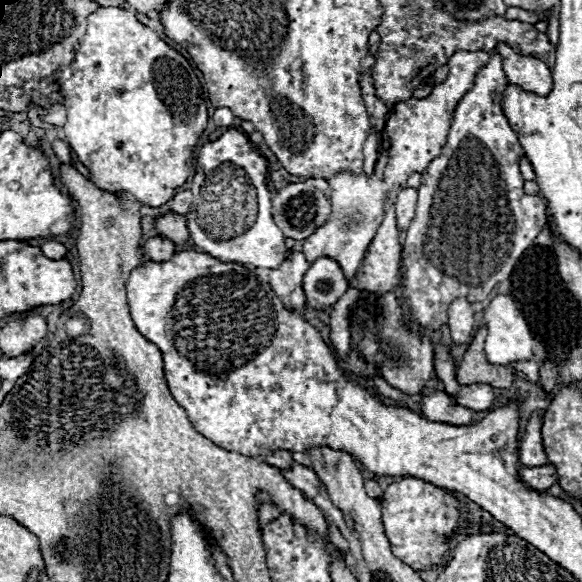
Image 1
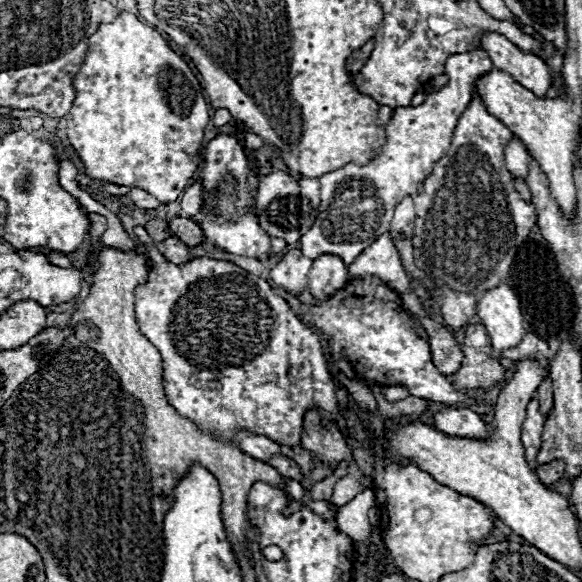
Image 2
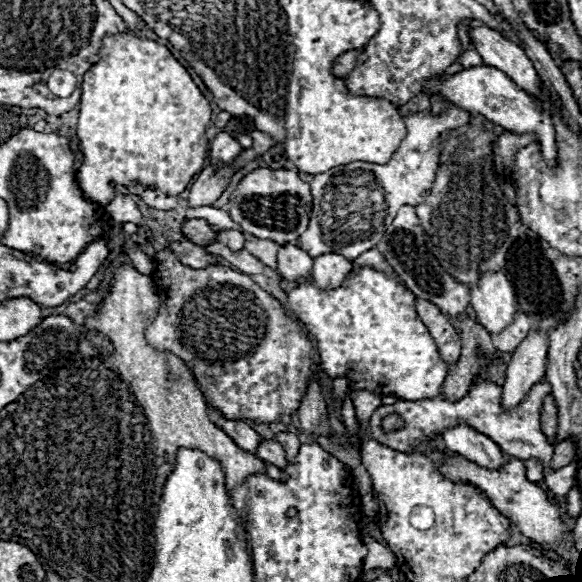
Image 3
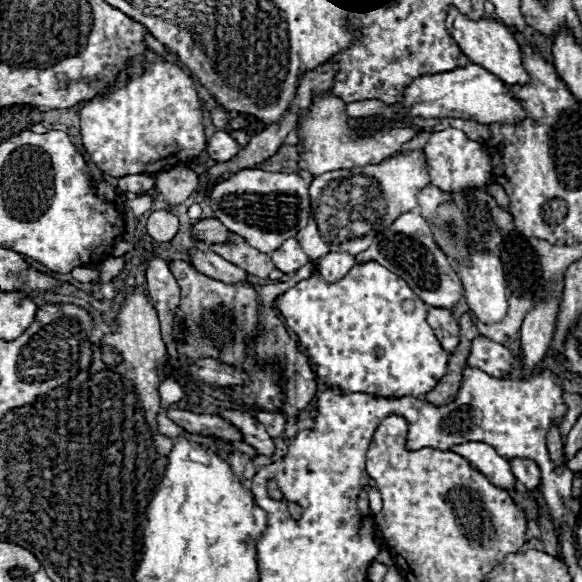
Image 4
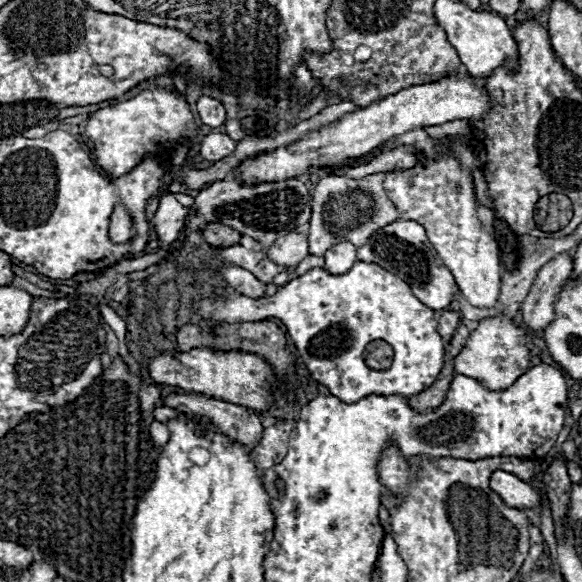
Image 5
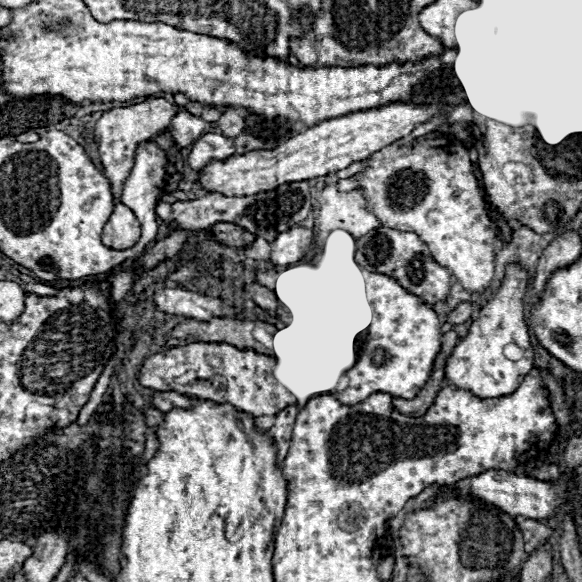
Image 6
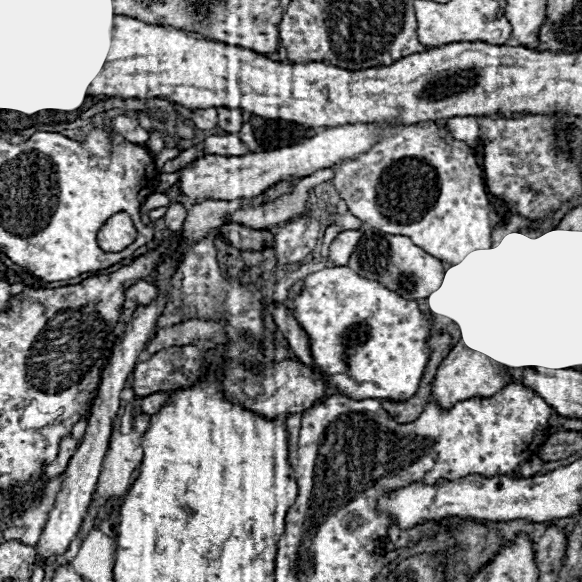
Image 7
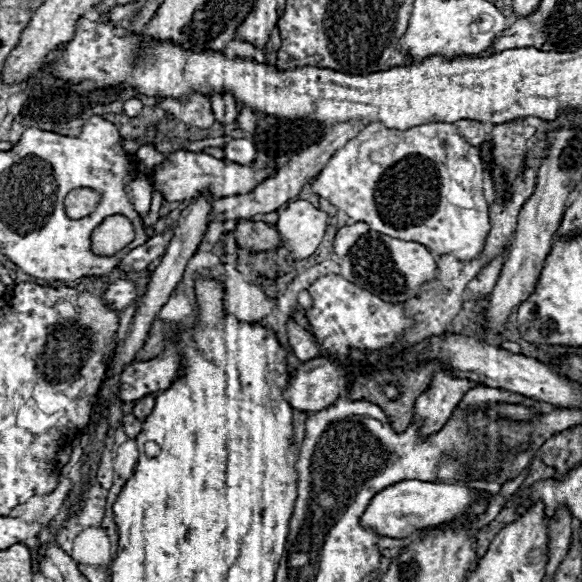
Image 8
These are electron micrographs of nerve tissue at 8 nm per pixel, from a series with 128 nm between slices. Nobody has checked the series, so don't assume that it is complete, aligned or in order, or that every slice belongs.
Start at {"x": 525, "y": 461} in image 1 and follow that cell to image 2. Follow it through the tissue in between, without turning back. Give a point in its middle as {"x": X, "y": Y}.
{"x": 532, "y": 426}

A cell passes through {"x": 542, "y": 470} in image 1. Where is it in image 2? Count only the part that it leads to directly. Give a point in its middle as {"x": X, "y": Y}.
{"x": 553, "y": 471}

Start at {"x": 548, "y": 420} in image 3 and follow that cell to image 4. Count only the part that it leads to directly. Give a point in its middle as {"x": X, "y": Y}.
{"x": 555, "y": 445}

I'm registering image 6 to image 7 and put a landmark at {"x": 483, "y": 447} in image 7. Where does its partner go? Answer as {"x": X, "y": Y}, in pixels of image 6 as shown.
{"x": 483, "y": 447}

